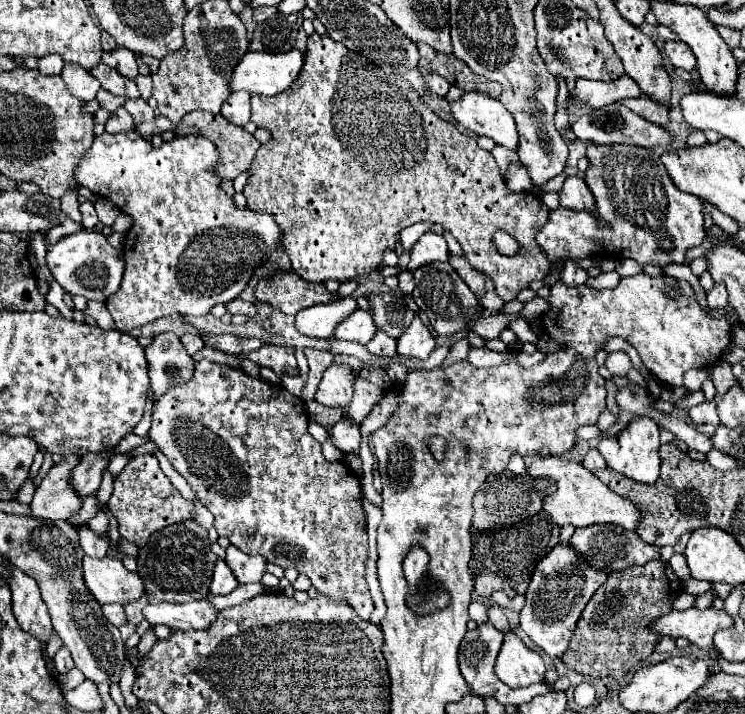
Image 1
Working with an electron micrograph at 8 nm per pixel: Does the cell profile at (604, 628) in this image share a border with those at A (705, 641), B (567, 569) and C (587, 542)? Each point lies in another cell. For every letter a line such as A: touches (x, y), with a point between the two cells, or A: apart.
A: touches (655, 620)
B: touches (582, 611)
C: touches (634, 565)

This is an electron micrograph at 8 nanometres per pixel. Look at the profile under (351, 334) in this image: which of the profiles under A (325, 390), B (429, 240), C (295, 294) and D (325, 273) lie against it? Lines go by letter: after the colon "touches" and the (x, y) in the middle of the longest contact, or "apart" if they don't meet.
A: apart
B: apart
C: apart
D: apart

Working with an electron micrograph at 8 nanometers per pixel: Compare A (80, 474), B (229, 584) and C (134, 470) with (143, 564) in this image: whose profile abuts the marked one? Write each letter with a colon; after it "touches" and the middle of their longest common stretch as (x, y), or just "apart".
A: apart
B: touches (211, 576)
C: touches (164, 527)

